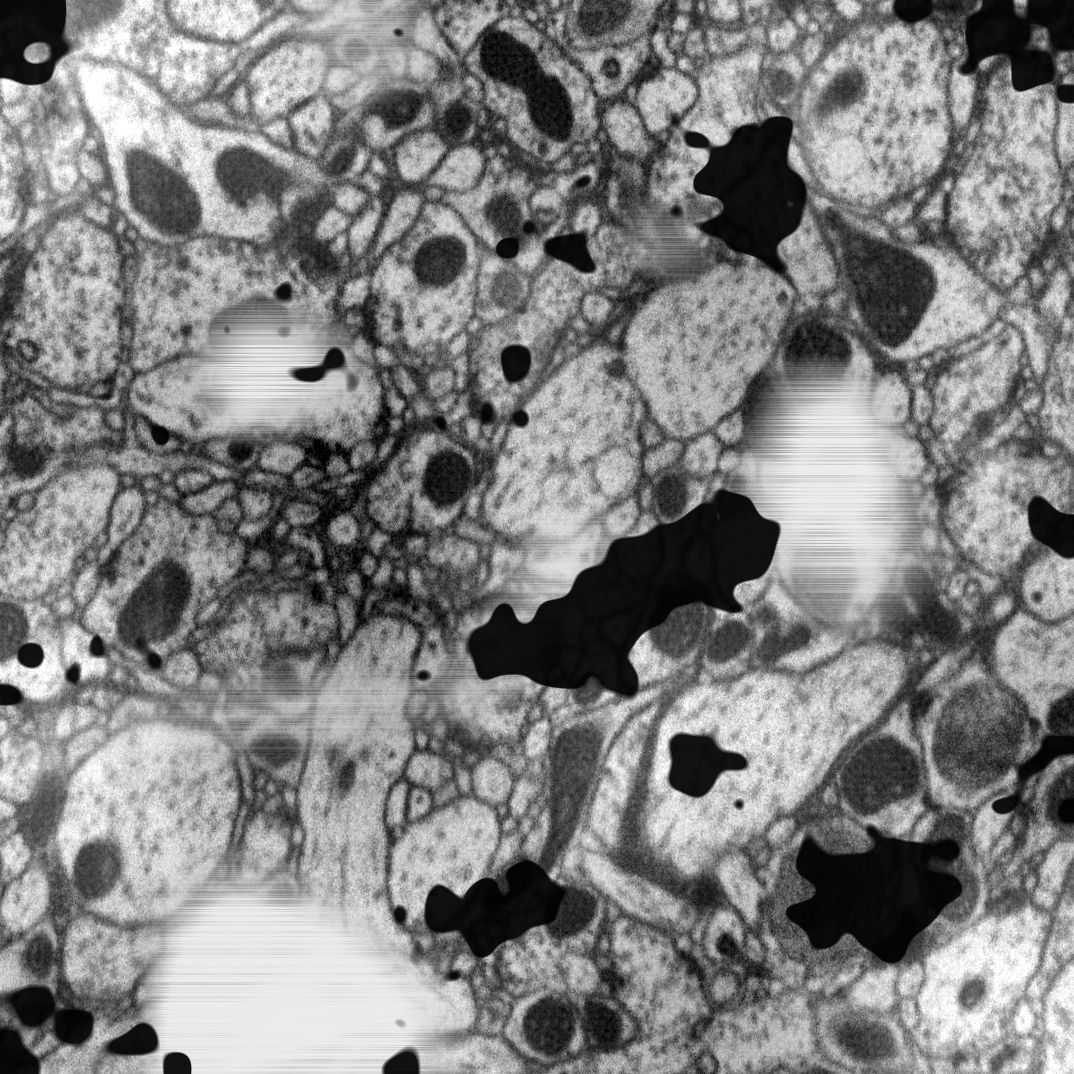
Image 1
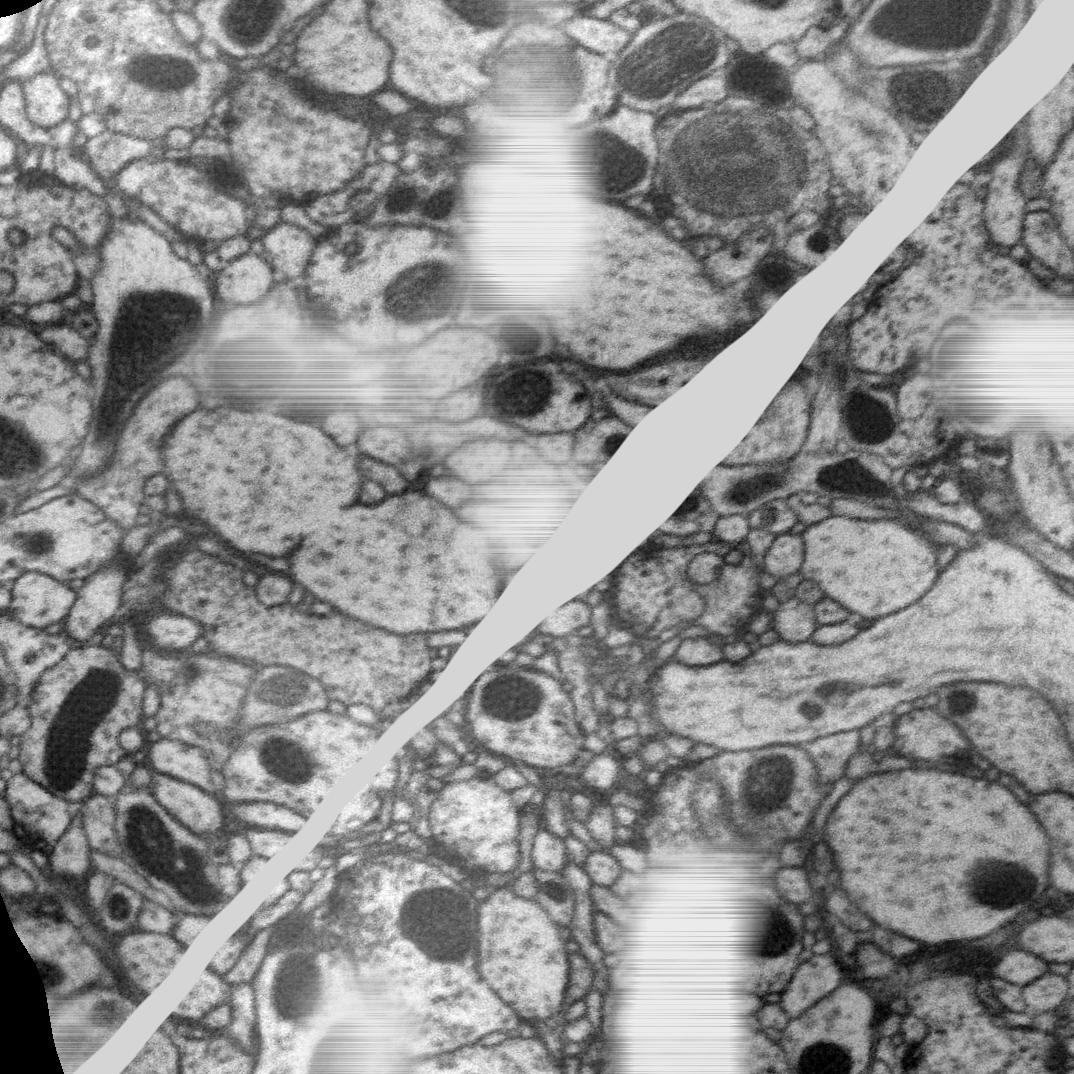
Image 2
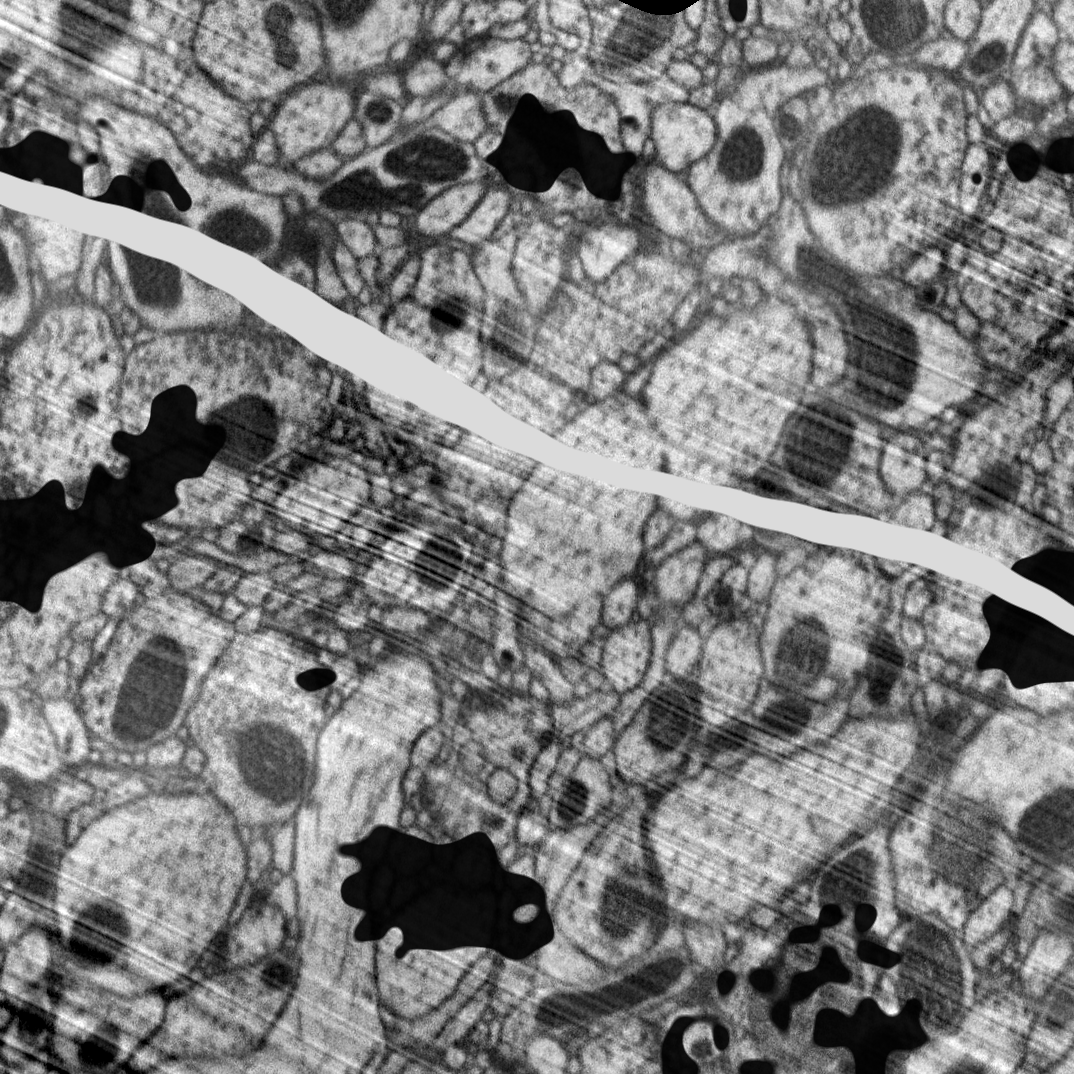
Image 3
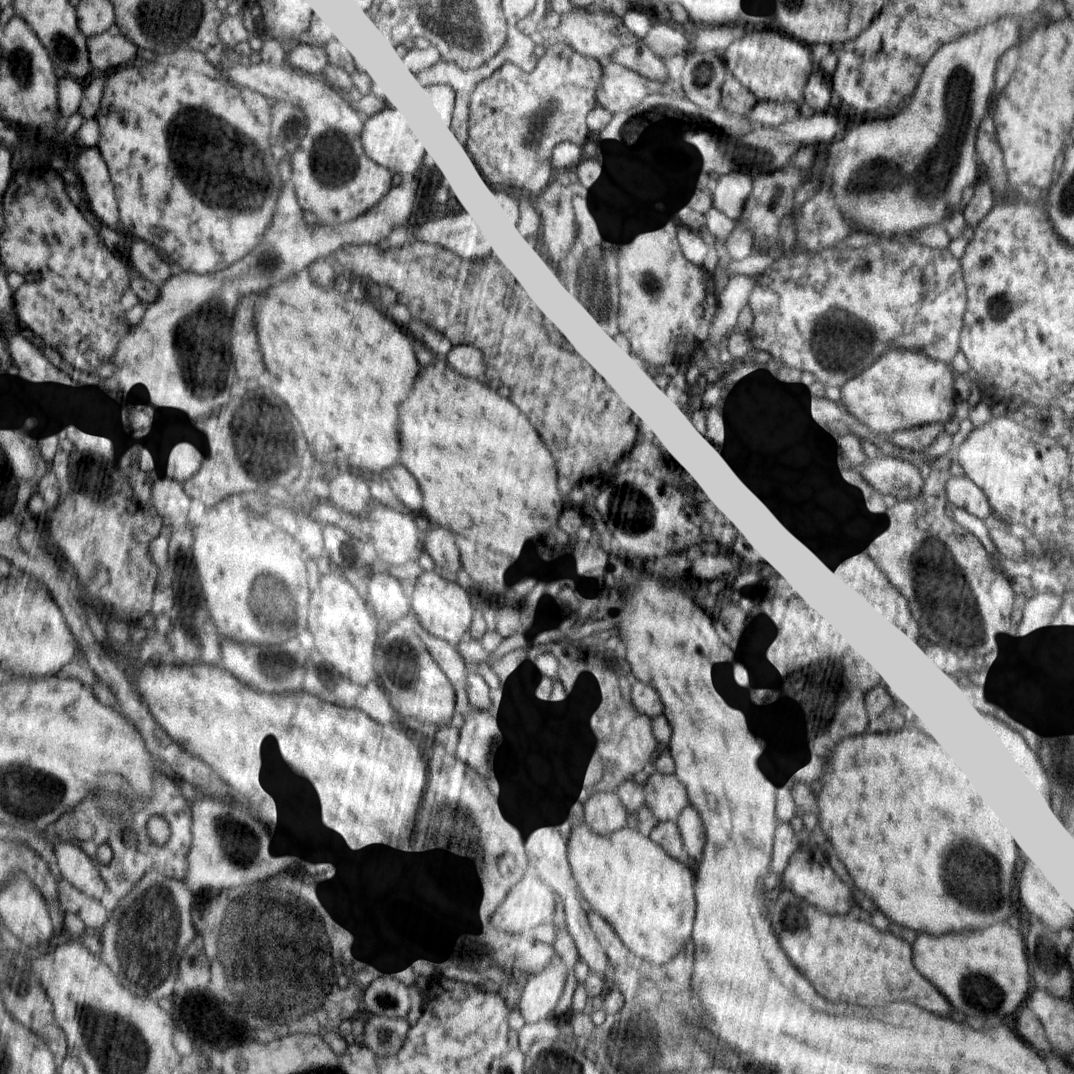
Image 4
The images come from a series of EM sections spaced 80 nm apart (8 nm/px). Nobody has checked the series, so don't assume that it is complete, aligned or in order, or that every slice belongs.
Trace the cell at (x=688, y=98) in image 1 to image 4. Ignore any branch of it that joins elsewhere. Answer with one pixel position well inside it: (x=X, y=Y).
(x=396, y=139)

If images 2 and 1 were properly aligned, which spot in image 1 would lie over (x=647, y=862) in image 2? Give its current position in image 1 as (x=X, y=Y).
(x=249, y=539)

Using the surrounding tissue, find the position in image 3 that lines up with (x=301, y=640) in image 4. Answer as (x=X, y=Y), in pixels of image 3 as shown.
(x=766, y=688)

